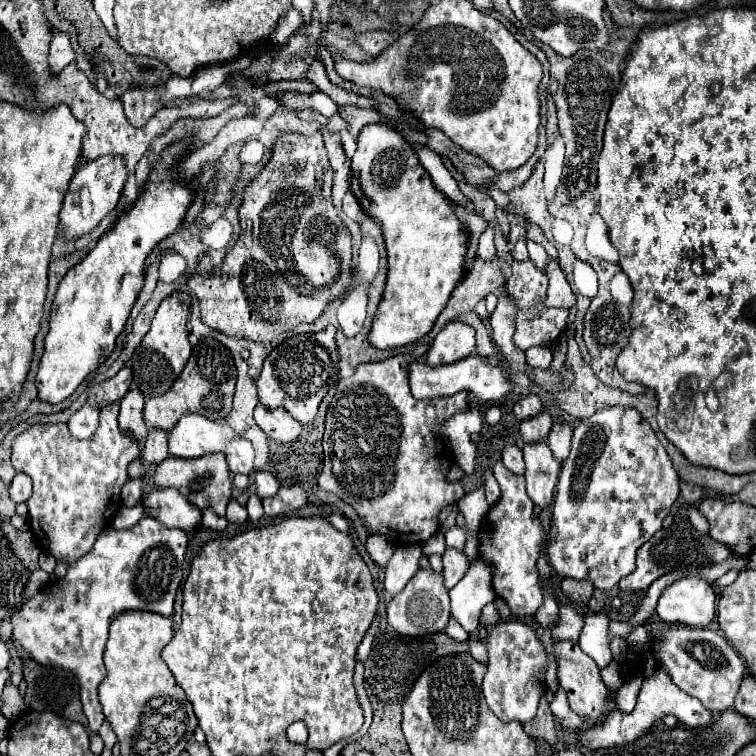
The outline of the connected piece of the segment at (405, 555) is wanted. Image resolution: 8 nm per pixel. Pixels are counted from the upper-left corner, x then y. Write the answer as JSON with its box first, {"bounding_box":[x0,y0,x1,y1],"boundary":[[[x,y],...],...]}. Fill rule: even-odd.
{"bounding_box":[384,546,422,596],"boundary":[[[398,546],[396,552],[392,554],[392,558],[386,564],[386,578],[384,578],[384,588],[394,596],[400,590],[404,590],[404,586],[408,584],[408,580],[416,574],[418,570],[418,560],[422,556],[422,548],[420,546]]]}

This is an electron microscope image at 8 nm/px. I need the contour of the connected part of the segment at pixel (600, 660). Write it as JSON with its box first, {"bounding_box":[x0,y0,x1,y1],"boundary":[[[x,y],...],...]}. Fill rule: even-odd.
{"bounding_box":[578,614,612,668],"boundary":[[[586,614],[582,636],[578,640],[582,650],[598,664],[598,668],[608,666],[612,660],[608,624],[610,618],[606,614]]]}

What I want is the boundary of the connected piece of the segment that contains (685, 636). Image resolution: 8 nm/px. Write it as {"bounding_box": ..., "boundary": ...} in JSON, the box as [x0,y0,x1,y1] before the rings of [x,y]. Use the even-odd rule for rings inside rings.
{"bounding_box":[654,624,744,714],"boundary":[[[680,624],[666,626],[654,634],[656,660],[666,670],[672,682],[686,694],[698,698],[702,706],[714,714],[734,706],[738,686],[744,676],[744,664],[732,644],[710,628],[686,628]]]}

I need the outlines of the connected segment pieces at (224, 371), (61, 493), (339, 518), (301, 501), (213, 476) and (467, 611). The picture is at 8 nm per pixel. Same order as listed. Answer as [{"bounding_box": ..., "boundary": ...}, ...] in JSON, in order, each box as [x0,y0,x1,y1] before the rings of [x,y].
[{"bounding_box":[144,336,236,432],"boundary":[[[212,336],[204,338],[200,340],[200,344],[194,346],[186,368],[182,370],[180,378],[176,378],[172,388],[166,394],[154,396],[146,402],[144,422],[148,428],[160,428],[170,432],[172,426],[176,426],[178,418],[190,412],[202,414],[212,420],[224,420],[232,408],[234,384],[236,384],[236,366],[232,354],[228,352],[226,346],[216,342]]]},{"bounding_box":[12,404,140,566],"boundary":[[[118,404],[100,408],[96,434],[88,440],[76,440],[70,436],[66,424],[34,424],[24,430],[12,444],[12,466],[16,472],[24,472],[32,478],[34,492],[26,502],[30,514],[30,528],[36,542],[52,554],[56,560],[64,560],[68,566],[82,558],[94,544],[96,536],[106,528],[120,508],[120,488],[128,482],[128,464],[140,456],[138,442],[124,436],[118,430]]]},{"bounding_box":[326,512,352,534],"boundary":[[[328,512],[328,516],[326,516],[326,520],[336,528],[336,530],[342,530],[342,532],[348,532],[348,534],[352,534],[352,528],[350,528],[350,524],[348,524],[348,520],[342,516],[342,514],[336,514],[336,512]]]},{"bounding_box":[262,486,306,516],"boundary":[[[300,486],[280,488],[276,496],[264,498],[262,504],[264,504],[266,516],[282,516],[282,514],[302,508],[306,504],[306,492]]]},{"bounding_box":[154,454,232,516],"boundary":[[[208,454],[202,458],[194,458],[194,460],[168,456],[166,460],[162,460],[156,466],[154,484],[158,488],[176,488],[196,508],[200,508],[200,510],[212,508],[220,516],[226,512],[226,504],[230,502],[230,496],[232,496],[230,470],[228,470],[224,454]]]},{"bounding_box":[450,556,494,634],"boundary":[[[478,556],[468,574],[450,590],[450,616],[458,620],[468,634],[474,634],[482,608],[494,598],[492,566]]]}]

